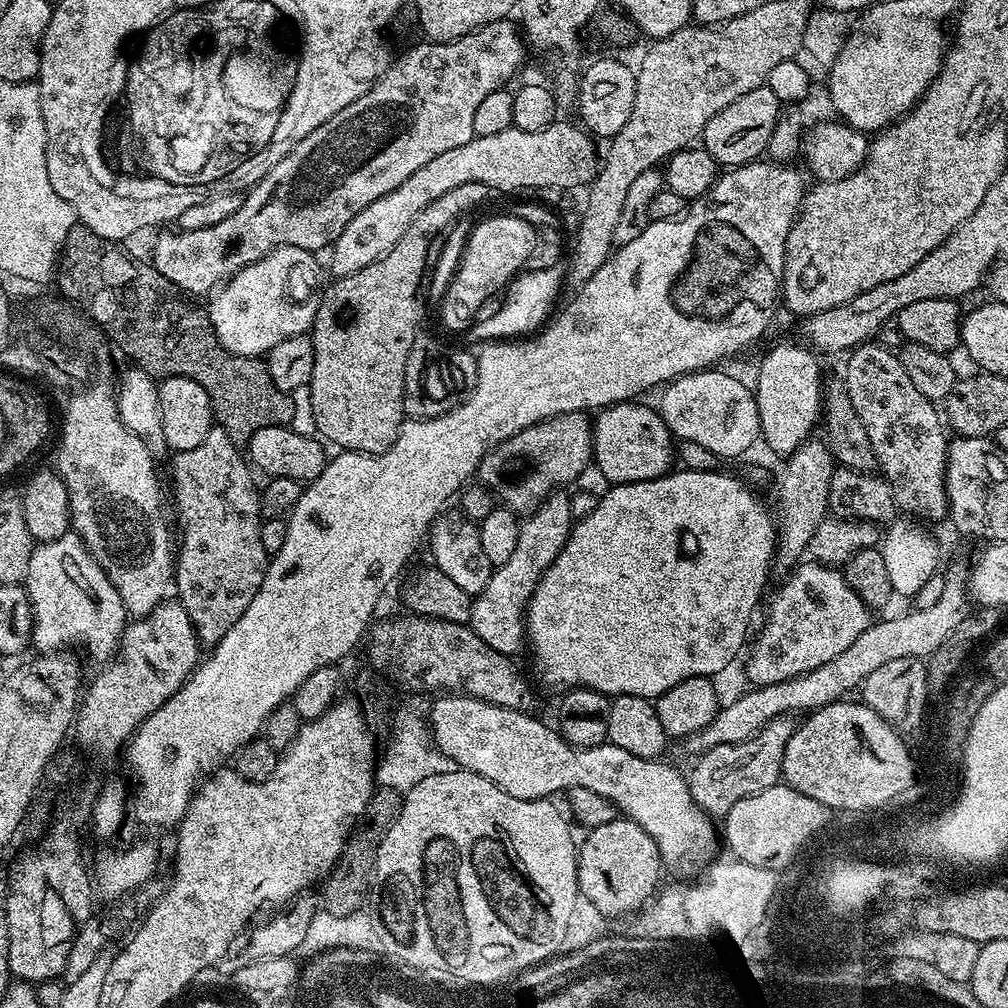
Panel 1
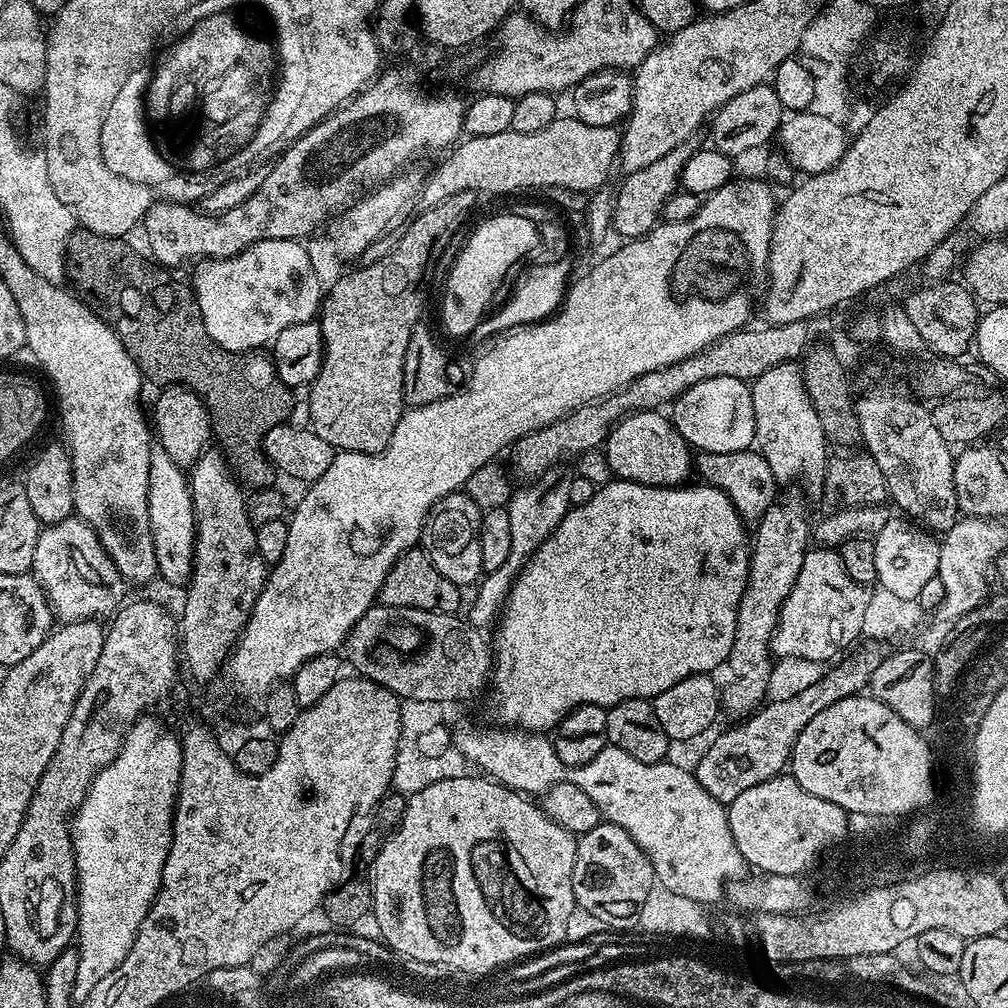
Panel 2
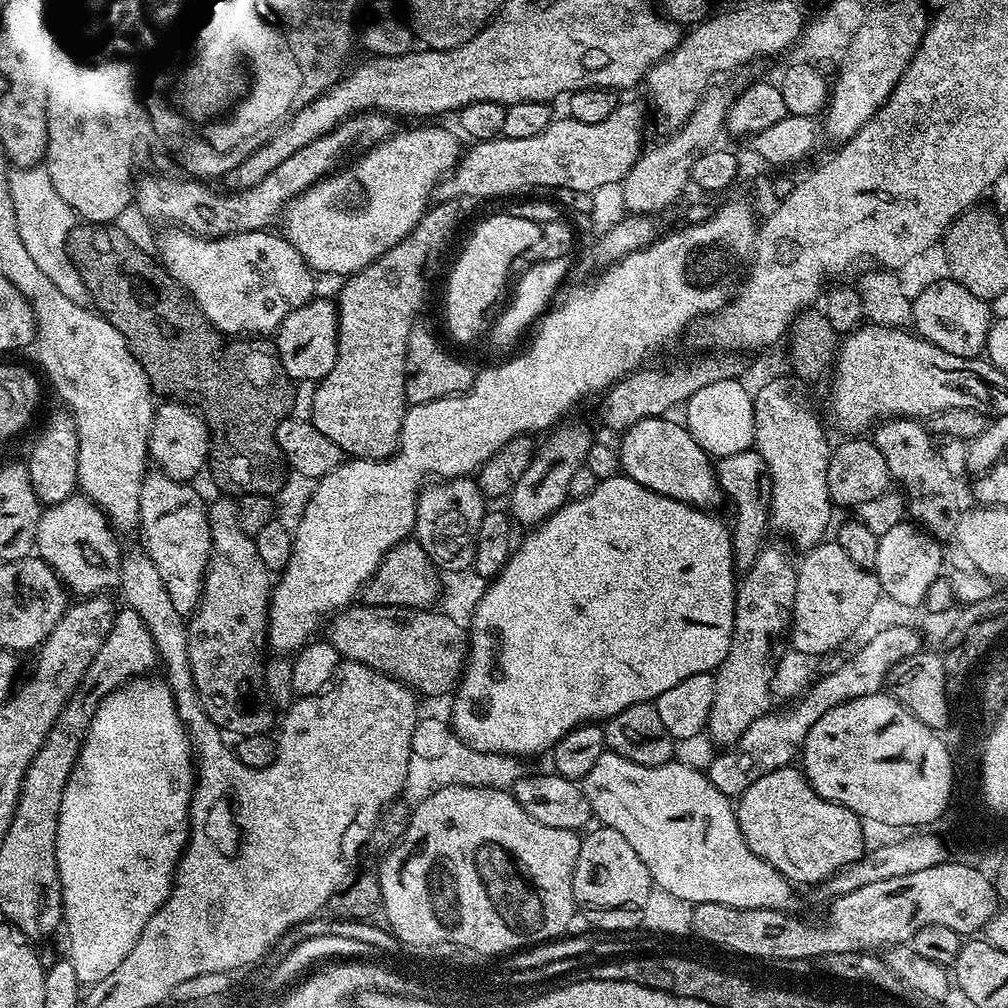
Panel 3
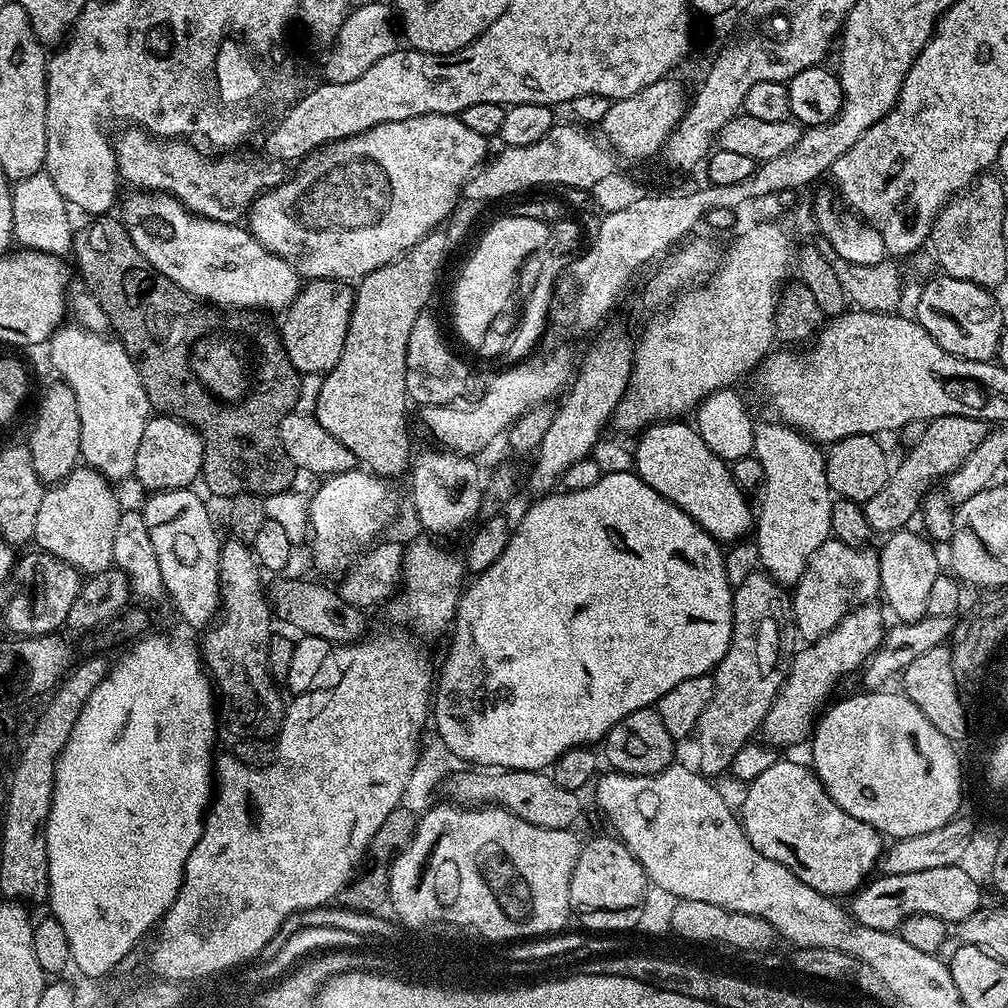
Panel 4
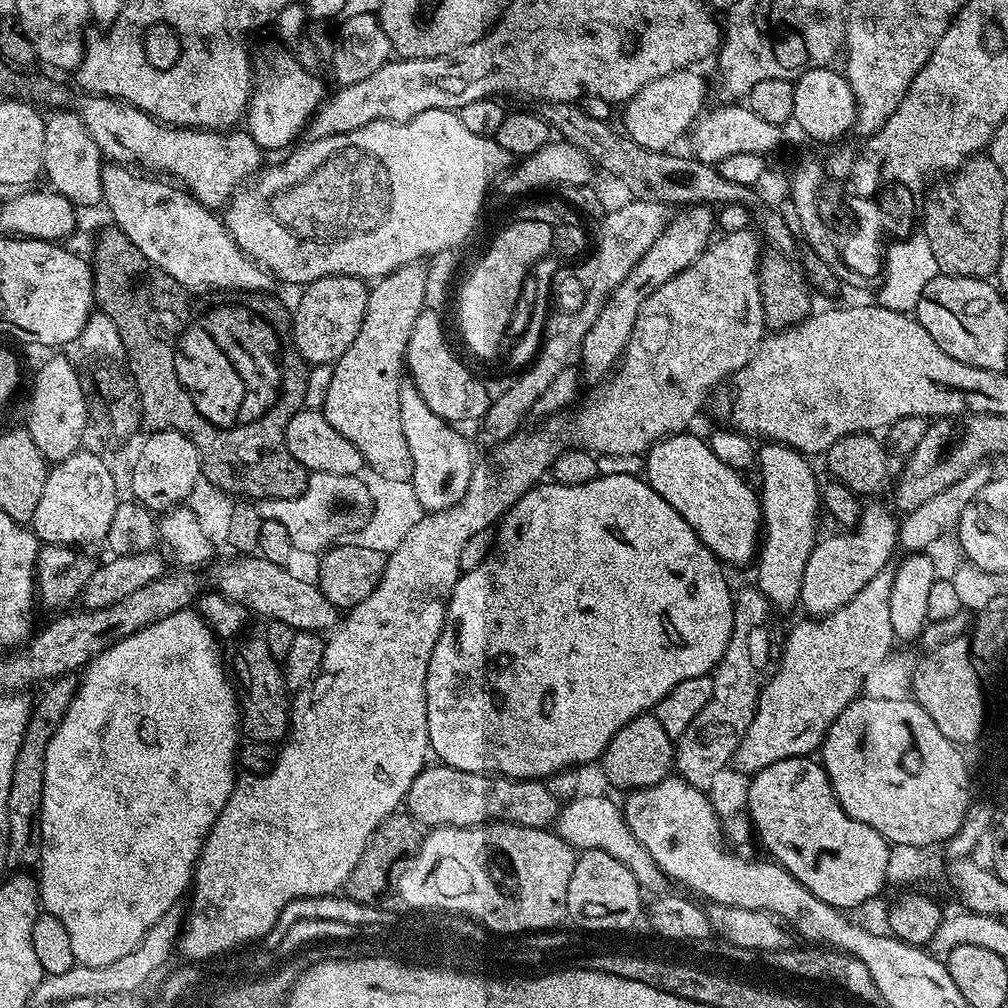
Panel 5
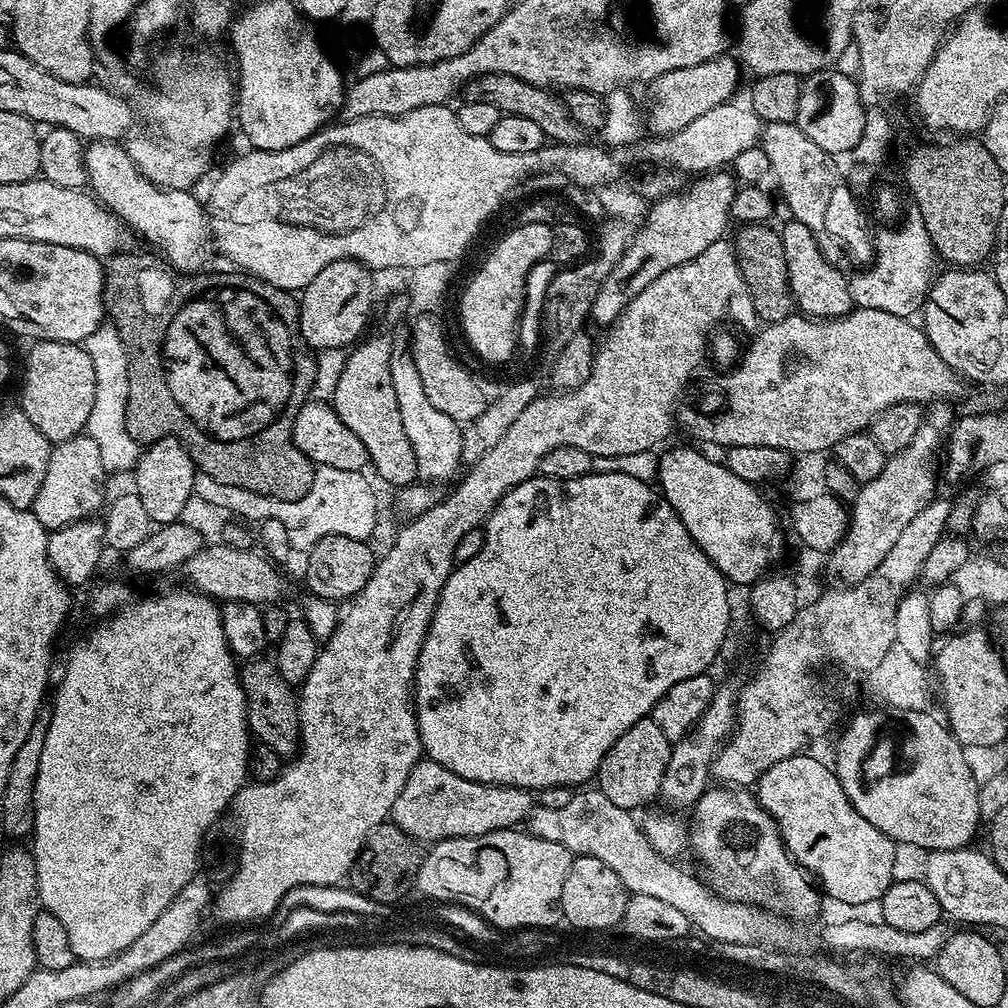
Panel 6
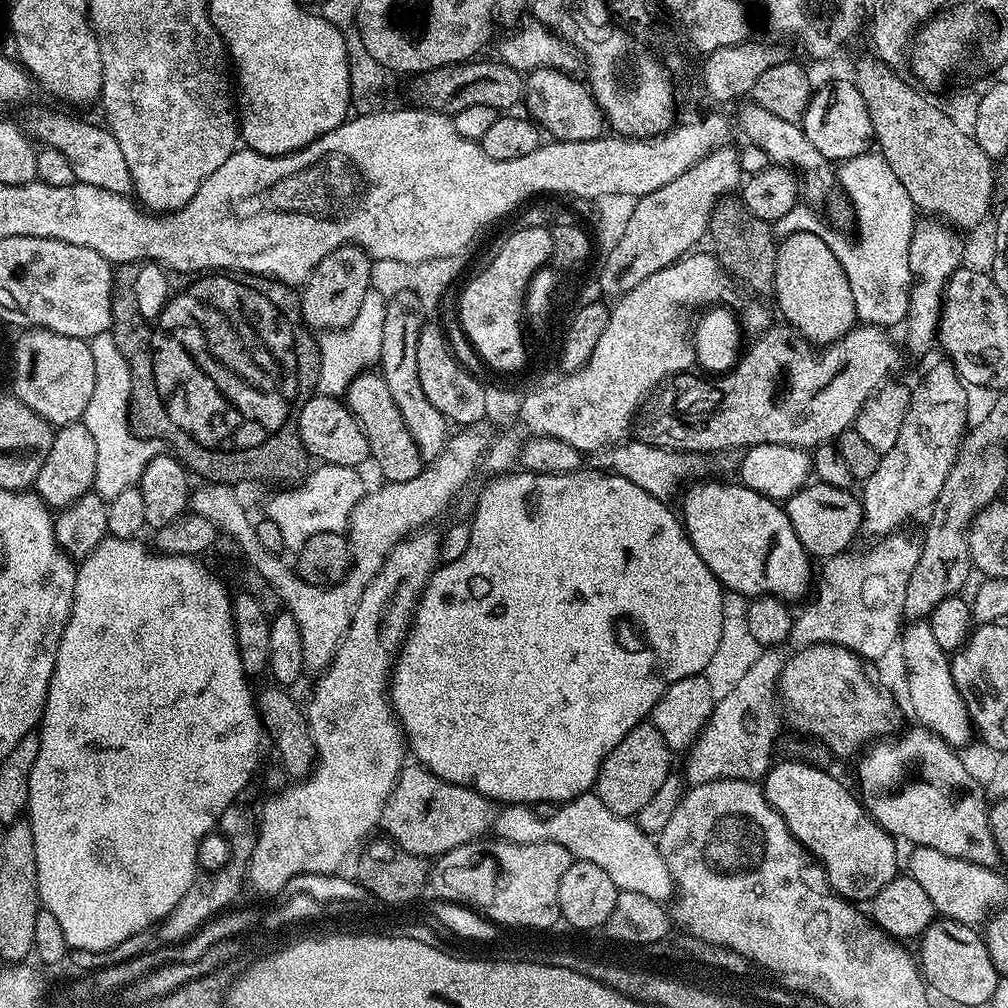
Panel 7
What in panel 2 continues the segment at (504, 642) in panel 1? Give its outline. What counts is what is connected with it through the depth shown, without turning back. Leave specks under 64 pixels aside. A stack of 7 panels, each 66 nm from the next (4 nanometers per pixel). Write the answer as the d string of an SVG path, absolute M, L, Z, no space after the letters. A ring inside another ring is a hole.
M560 470L546 472L527 486L520 487L517 487L508 499L510 555L506 558L506 562L502 562L502 566L498 566L498 570L487 573L479 581L478 587L475 589L475 591L477 590L476 597L472 600L472 609L466 613L471 624L481 630L487 629L487 624L491 625L501 615L504 601L507 600L508 592L516 577L528 565L528 559L538 551L544 542L556 534L556 528L562 522L564 515L568 513L568 509L572 507L568 480L560 473Z

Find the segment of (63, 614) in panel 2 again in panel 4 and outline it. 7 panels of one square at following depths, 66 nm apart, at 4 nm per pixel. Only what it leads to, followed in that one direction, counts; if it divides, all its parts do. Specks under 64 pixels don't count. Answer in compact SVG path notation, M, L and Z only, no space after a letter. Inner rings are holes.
M77 466L68 477L59 480L45 491L42 506L38 506L38 522L34 522L34 544L41 552L49 552L62 562L74 566L81 574L93 574L113 567L114 534L122 505L116 501L113 485L101 472L87 466Z

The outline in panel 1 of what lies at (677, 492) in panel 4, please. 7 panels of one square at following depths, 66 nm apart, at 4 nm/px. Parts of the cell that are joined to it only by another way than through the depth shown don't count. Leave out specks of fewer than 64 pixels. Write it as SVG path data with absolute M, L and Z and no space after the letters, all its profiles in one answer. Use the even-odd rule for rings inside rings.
M644 402L609 404L607 408L601 408L595 413L592 425L592 455L598 470L602 470L602 474L606 474L609 485L653 480L659 476L667 476L673 467L674 437L672 431L666 426L666 422L660 417L660 413L655 407L647 408L646 405L640 403Z

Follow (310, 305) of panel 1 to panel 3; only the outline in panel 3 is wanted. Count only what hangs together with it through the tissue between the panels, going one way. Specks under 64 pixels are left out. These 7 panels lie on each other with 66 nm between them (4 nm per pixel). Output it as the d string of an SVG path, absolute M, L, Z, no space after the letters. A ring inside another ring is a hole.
M183 230L173 232L176 232L173 236L164 236L160 240L159 263L192 297L209 324L229 338L260 338L275 333L286 314L306 306L317 295L317 277L302 254L298 254L298 250L283 235L276 233L275 236L272 230L239 232L233 236L215 238L195 236Z

